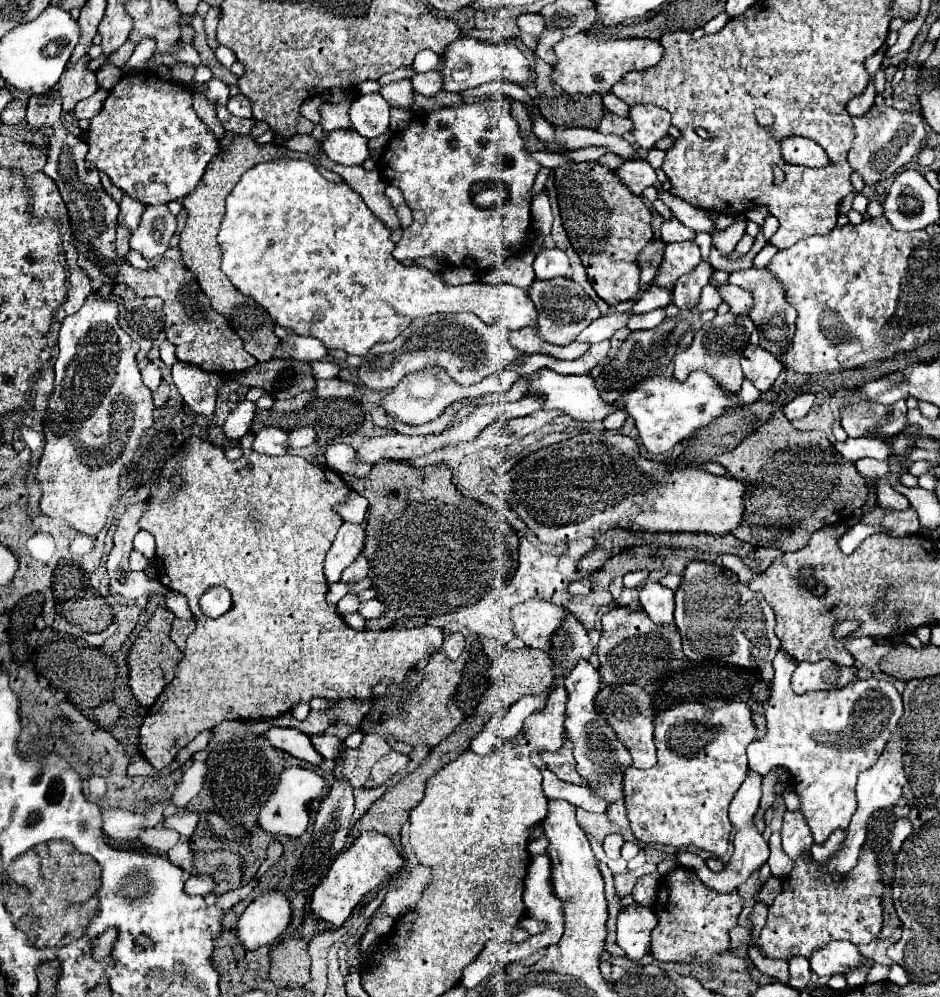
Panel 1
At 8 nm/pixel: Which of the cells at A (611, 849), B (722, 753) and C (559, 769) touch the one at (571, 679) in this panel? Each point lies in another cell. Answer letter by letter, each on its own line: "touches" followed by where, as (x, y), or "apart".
A: apart
B: touches (621, 779)
C: touches (575, 761)

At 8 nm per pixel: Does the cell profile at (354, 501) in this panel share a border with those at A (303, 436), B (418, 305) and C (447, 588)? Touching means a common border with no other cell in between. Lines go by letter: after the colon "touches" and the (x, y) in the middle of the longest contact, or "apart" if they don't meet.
A: apart
B: apart
C: touches (366, 499)

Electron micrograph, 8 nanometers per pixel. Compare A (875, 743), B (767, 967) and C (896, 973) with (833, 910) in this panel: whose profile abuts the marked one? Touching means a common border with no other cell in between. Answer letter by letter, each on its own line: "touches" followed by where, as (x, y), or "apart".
A: touches (808, 826)
B: touches (765, 956)
C: apart

